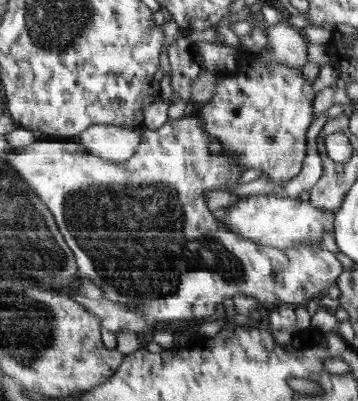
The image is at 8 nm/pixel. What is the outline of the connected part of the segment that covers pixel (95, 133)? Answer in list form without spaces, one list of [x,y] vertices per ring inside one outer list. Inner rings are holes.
[[[98,125],[90,127],[86,135],[82,135],[82,145],[116,165],[126,165],[138,155],[138,147],[142,145],[142,135],[134,133],[134,129],[114,127],[114,125]]]

